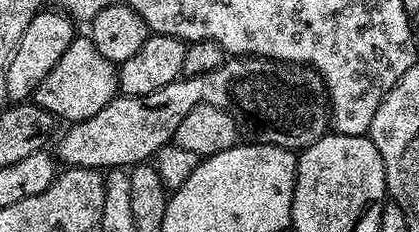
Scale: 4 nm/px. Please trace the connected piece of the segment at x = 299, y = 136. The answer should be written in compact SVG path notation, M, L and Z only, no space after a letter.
M230 56L219 67L215 67L215 71L207 71L202 77L185 77L167 83L167 87L159 87L159 91L151 91L151 95L139 95L138 97L126 97L118 95L114 97L113 102L107 107L103 107L103 111L95 111L95 115L91 119L83 119L82 121L74 121L68 126L69 129L57 141L57 149L55 148L55 157L62 166L72 167L75 169L95 169L98 171L108 171L118 167L132 167L148 162L160 149L170 144L175 135L175 131L179 127L179 123L183 123L183 115L187 115L187 111L191 111L191 107L196 105L214 105L229 114L237 120L238 126L242 130L250 129L254 133L258 142L267 145L278 145L284 149L292 149L300 151L306 149L311 143L318 141L320 137L325 136L331 129L331 106L329 104L329 91L324 79L317 74L316 69L310 65L291 65L288 63L278 63L270 61L267 57L235 57Z

